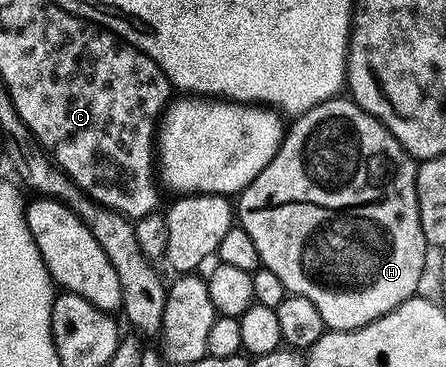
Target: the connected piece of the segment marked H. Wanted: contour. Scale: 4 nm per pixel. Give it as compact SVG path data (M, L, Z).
M337 96L335 98L328 99L327 102L318 104L314 108L310 108L305 114L299 115L295 119L296 122L287 127L284 140L281 142L278 152L274 156L274 160L270 160L270 164L266 164L266 168L262 168L262 172L258 172L258 176L251 182L250 185L244 190L241 190L238 195L238 225L242 227L246 232L250 232L250 240L254 240L254 245L258 247L258 256L260 257L261 267L270 272L274 272L274 276L278 276L278 280L282 280L285 291L288 294L297 294L298 296L306 296L306 300L310 300L310 304L314 304L314 308L318 308L318 312L322 312L322 320L325 327L329 331L333 330L357 330L362 328L366 324L370 324L374 320L378 320L384 314L389 314L394 308L398 308L407 298L413 297L417 293L416 290L420 286L420 277L424 274L424 261L428 258L430 253L430 247L428 242L422 236L422 224L420 223L420 213L418 212L418 200L416 199L416 167L417 163L414 161L411 154L404 149L399 140L387 128L385 128L373 114L368 114L359 106L358 103L352 101L348 96Z

